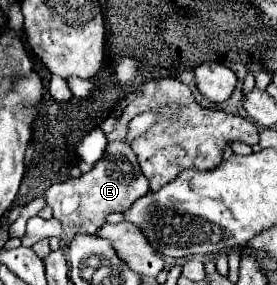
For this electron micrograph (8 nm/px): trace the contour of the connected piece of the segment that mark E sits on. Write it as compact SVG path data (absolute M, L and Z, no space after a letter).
M111 141L105 157L95 163L89 173L83 173L79 179L67 179L51 185L45 193L45 203L53 209L53 217L63 223L65 233L61 235L61 241L67 245L77 231L97 233L109 213L125 213L147 191L149 181L141 173L141 167L129 145Z

